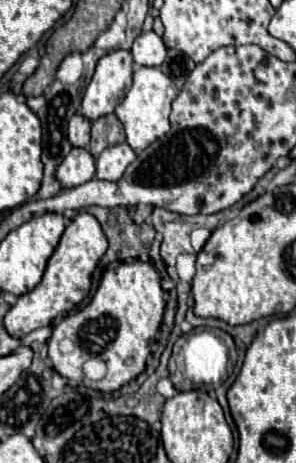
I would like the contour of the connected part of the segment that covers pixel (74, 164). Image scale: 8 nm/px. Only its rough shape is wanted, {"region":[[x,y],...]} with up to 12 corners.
{"region":[[72,149],[56,169],[64,189],[90,181],[94,157]]}

